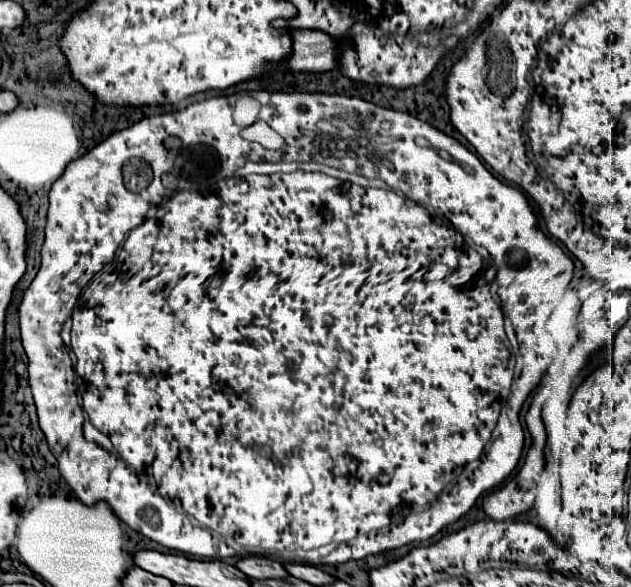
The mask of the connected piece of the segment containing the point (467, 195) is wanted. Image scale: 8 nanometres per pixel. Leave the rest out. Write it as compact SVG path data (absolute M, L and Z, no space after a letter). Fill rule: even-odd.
M253 91L253 92L243 92L243 93L238 93L238 94L234 94L234 95L231 95L231 96L229 96L229 97L211 97L211 99L205 99L205 101L201 101L201 103L193 103L193 105L189 105L189 107L187 107L187 109L183 109L183 111L175 111L175 113L165 113L165 115L155 115L155 117L145 117L145 119L141 119L141 121L137 121L137 123L135 123L135 125L131 125L131 127L127 127L127 129L123 129L123 131L117 131L117 133L113 133L113 135L111 135L111 137L107 137L107 139L105 139L105 141L103 141L103 143L99 143L99 145L97 145L97 147L95 147L95 149L93 149L93 151L89 151L89 153L87 153L87 155L83 155L83 157L79 157L79 159L75 159L75 161L71 161L71 163L69 163L69 165L67 165L67 169L65 169L65 173L63 173L63 175L61 175L61 177L59 177L59 179L57 179L57 181L55 181L55 183L53 183L53 187L51 187L51 193L49 193L49 213L47 213L47 221L46 221L46 226L45 226L45 240L44 240L44 243L43 243L43 246L42 246L42 249L41 249L41 266L40 266L40 269L39 269L39 273L37 273L37 277L35 277L35 279L33 279L33 283L31 283L31 287L29 287L29 289L27 289L27 291L25 291L25 295L23 295L23 301L21 301L21 305L19 305L19 321L21 321L21 343L23 343L23 349L25 349L25 353L27 353L27 359L29 359L29 387L31 387L31 391L33 391L33 401L35 401L35 407L37 407L37 417L39 417L39 427L41 427L41 431L43 431L43 433L45 433L45 439L47 439L47 443L49 443L49 449L51 449L51 453L53 453L53 455L55 455L55 459L57 459L57 463L59 463L59 473L61 473L61 477L63 477L63 479L65 479L65 481L67 481L67 483L69 483L69 487L71 487L71 489L73 489L73 493L75 493L75 495L77 495L77 497L79 497L79 499L81 499L81 501L83 501L83 503L85 503L85 505L95 505L95 503L99 503L99 501L105 501L105 503L107 503L107 505L109 505L109 507L111 507L111 511L115 511L115 515L117 515L117 517L119 517L119 519L121 519L121 521L123 521L123 523L125 523L125 525L129 525L129 527L131 527L131 529L133 529L133 531L141 531L141 533L143 533L143 535L145 535L145 537L149 537L149 539L153 539L153 541L157 541L157 543L159 543L159 545L163 545L163 547L167 547L167 549L175 549L175 551L179 551L179 553L185 553L185 555L193 555L193 557L203 557L203 559L225 559L225 557L232 557L232 556L242 556L242 555L245 555L245 554L246 554L246 555L253 555L253 556L259 556L259 555L261 555L261 556L266 556L266 557L272 557L272 558L276 558L276 557L277 557L277 558L279 558L279 559L281 559L281 561L283 561L283 562L284 562L284 563L304 563L304 564L310 564L310 565L321 565L321 563L322 563L322 564L323 564L323 565L335 565L335 564L340 564L340 563L345 563L345 561L351 561L351 559L363 559L363 557L367 557L367 555L377 555L377 553L381 553L381 551L387 551L387 549L395 549L395 547L401 547L401 545L409 545L409 543L415 543L415 541L425 541L425 539L429 539L429 537L433 537L433 535L437 535L437 533L439 533L439 531L441 531L441 529L443 529L443 527L447 527L447 525L451 525L451 523L455 523L455 521L457 521L457 519L459 519L459 517L461 517L461 515L463 515L463 513L467 513L467 511L469 511L469 509L471 509L471 507L473 507L473 503L475 503L475 501L477 501L477 497L479 497L479 495L481 495L481 493L485 493L485 492L487 492L487 491L488 491L488 490L491 490L491 489L492 489L492 488L494 488L494 487L495 487L495 485L499 485L499 483L503 483L503 481L505 481L505 479L507 479L507 477L509 477L509 473L511 473L511 471L513 471L513 469L515 469L515 467L517 467L517 463L519 463L519 457L521 457L521 449L523 449L523 446L524 446L524 432L523 432L523 428L522 428L522 426L521 426L521 423L520 423L520 420L519 420L519 411L521 411L521 405L523 405L523 402L524 402L524 401L525 401L525 400L526 400L526 399L527 399L527 395L529 395L529 393L531 393L531 391L533 391L533 389L535 389L535 387L537 387L537 385L539 385L539 381L541 381L541 377L543 377L543 375L545 375L545 371L547 371L547 367L549 367L549 365L551 365L551 361L553 361L553 359L555 359L555 357L553 357L553 351L551 351L551 347L549 347L549 345L551 345L551 343L549 343L549 341L551 341L551 337L549 337L549 333L547 333L547 329L545 329L545 323L547 323L547 319L549 319L549 315L551 315L551 311L553 311L553 309L555 309L555 307L557 307L557 303L559 303L559 301L561 301L561 297L563 297L563 291L565 291L565 289L567 289L567 285L569 285L569 281L571 281L571 277L573 277L573 261L571 261L571 259L569 259L569 255L565 255L565 253L563 253L563 249L561 249L561 247L559 247L559 245L555 245L555 243L551 243L551 241L549 241L549 239L547 239L547 237L545 237L545 235L543 235L543 233L541 233L541 229L539 229L539 219L537 219L537 215L535 215L535 211L533 211L533 209L531 209L531 205L529 205L529 203L527 203L527 199L525 199L525 197L523 197L523 193L521 193L521 191L519 191L519 189L515 189L515 187L513 187L513 185L507 185L507 183L503 183L503 181L501 181L501 179L499 179L499 177L495 177L495 175L493 175L493 173L491 173L491 171L487 171L487 167L485 167L485 165L483 165L483 163L481 163L481 159L479 159L479 157L477 157L477 155L475 155L475 153L471 153L471 151L469 151L469 149L467 149L467 147L463 147L463 145L461 145L461 143L459 143L459 141L455 141L455 139L453 139L453 137L447 137L447 135L445 135L445 133L441 133L441 131L437 131L437 129L435 129L435 127L431 127L431 125L429 125L429 123L423 123L423 121L419 121L419 119L415 119L415 117L411 117L411 115L409 115L409 113L399 113L399 111L393 111L393 109L383 109L383 107L377 107L377 105L373 105L373 103L367 103L367 101L359 101L359 99L355 99L355 97L341 97L341 95L323 95L323 93L313 93L313 95L309 95L309 93L269 93L269 91ZM243 95L251 95L251 97L255 97L255 99L259 99L259 113L257 113L257 119L255 119L255 121L253 121L253 123L254 123L254 122L256 122L256 121L258 121L258 120L263 120L263 121L265 121L265 123L267 123L267 124L268 124L268 125L269 125L269 126L270 126L270 127L271 127L271 128L272 128L272 129L273 129L273 130L275 130L275 131L276 131L276 132L278 132L278 133L279 133L279 134L280 134L280 135L281 135L281 136L282 136L282 137L283 137L283 138L284 138L284 139L285 139L285 149L283 149L283 151L287 151L287 153L293 153L293 152L301 152L301 151L302 151L302 150L304 150L304 151L305 151L305 152L311 152L311 153L312 153L312 154L313 154L313 153L318 153L318 150L319 150L319 149L313 149L313 148L314 148L314 146L313 146L313 144L312 144L312 143L313 143L313 141L314 141L314 139L315 139L315 138L316 138L316 136L317 136L317 127L315 127L315 119L327 119L327 121L330 121L330 122L331 122L331 125L333 125L333 124L334 124L334 125L335 125L335 126L336 126L336 127L338 127L338 128L339 128L339 129L340 129L340 131L339 131L339 137L340 137L340 138L347 138L347 137L349 137L349 139L357 139L357 137L365 137L365 135L363 135L363 133L361 133L361 131L363 131L363 123L369 123L369 125L367 125L367 139L381 139L381 141L375 141L375 143L373 143L373 147L375 147L375 153L377 153L377 155L379 155L379 157L381 157L381 159L382 159L382 160L383 160L383 161L386 161L386 162L385 162L385 163L384 163L384 164L380 164L380 165L379 165L379 166L378 166L378 167L377 167L377 177L378 177L378 178L379 178L379 179L380 179L380 180L381 180L381 181L382 181L382 183L381 183L381 184L382 184L382 186L383 186L383 185L384 185L384 188L385 188L385 189L387 189L387 190L389 190L389 185L390 185L390 184L391 184L391 186L392 186L392 187L393 187L393 188L394 188L394 189L395 189L395 191L385 191L385 189L369 189L369 187L359 187L359 185L351 185L351 183L341 183L341 181L339 181L339 179L351 179L351 181L353 181L353 179L355 179L355 183L361 183L361 181L357 181L357 179L359 179L359 177L357 177L357 175L351 175L351 173L343 173L343 171L337 171L337 169L331 169L331 167L325 167L325 165L309 165L309 167L307 167L307 165L305 165L305 167L301 167L301 169L305 169L305 171L323 171L323 173L305 173L305 171L297 171L297 169L299 169L299 163L283 163L283 161L281 161L281 163L271 163L271 150L268 150L268 149L265 149L265 148L263 148L263 147L262 147L262 146L261 146L261 145L260 145L260 144L256 144L256 143L253 143L253 142L249 142L249 141L247 141L247 140L244 140L244 139L243 139L243 138L242 138L242 137L241 137L241 131L242 131L242 130L243 130L243 129L244 129L244 128L245 128L245 127L241 127L241 125L237 125L237 124L236 124L236 123L235 123L235 122L234 122L234 119L233 119L233 113L235 113L235 103L237 103L237 101L239 101L239 99L241 99L241 97L243 97ZM389 163L391 163L391 165L393 165L393 167L394 167L394 169L393 169L393 170L391 170L391 171L389 171ZM161 175L175 175L175 177L177 177L177 181L179 181L179 189L177 189L177 191L169 191L169 189L167 189L167 187L165 187L165 185L163 185L163 181L161 181ZM475 245L481 245L481 247L485 247L485 249L487 249L487 251L489 251L489 255L491 255L491 257L493 257L493 261L495 261L495 267L497 267L497 283L499 283L499 291L497 291L497 293L499 293L499 299L501 299L501 307L499 307L499 305L497 305L497 303L495 303L495 301L493 301L493 297L491 297L491 293L489 293L489 287L491 287L491 283L493 283L493 279L495 279L495 271L489 271L489 263L483 263L483 257L481 257L481 253L479 253L479 251L475 251L475 249L473 249L473 247L475 247ZM71 311L73 311L73 327L71 327L71 347L73 347L73 353L75 353L75 357L77 357L77 365L75 365L75 371L77 371L77 375L79 375L79 377L81 377L81 379L83 379L83 389L81 389L81 395L83 395L83 407L85 407L85 411L87 411L87 415L89 415L89 419L91 419L91 423L93 423L93 427L95 427L95 429L99 429L99 431L101 431L101 433L105 433L105 435L107 435L107 437L109 437L109 439L111 439L111 443L113 443L113 447L115 447L115 451L117 451L117 453L119 453L119 457L117 457L117 455L111 455L111 453L109 453L109 451L105 451L105 449L101 449L101 447L99 447L99 445L95 445L95 443L89 443L89 441L85 441L85 437L83 437L83 413L81 413L81 407L79 407L79 399L77 399L77 393L75 393L75 383L73 383L73 381L75 381L75 373L73 373L73 365L71 365L71 359L69 359L69 351L67 351L67 347L65 347L65 343L63 343L63 339L61 339L61 327L63 327L63 323L65 323L65 321L67 321L67 319L69 319L69 317L71 317ZM503 315L505 315L505 317L507 317L507 319L509 319L509 321L511 321L511 325L513 325L513 329L515 329L515 335L517 335L517 341L519 341L519 354L520 354L520 356L521 356L521 357L522 357L522 362L517 362L517 364L516 364L516 367L515 367L515 357L513 357L513 353L511 353L511 345L509 345L509 341L507 341L507 337L505 337L505 329L503 329ZM509 387L511 387L511 394L510 394L510 396L509 396L509 397L508 397L508 399L507 399L507 403L506 403L506 404L505 404L505 406L504 406L504 408L503 408L503 409L502 409L502 411L501 411L501 407L503 407L503 403L501 403L501 397L507 397L507 395L509 395ZM479 459L480 459L480 463L479 463L479 465L478 465L478 467L477 467L477 469L465 469L465 467L467 467L467 463L475 463L475 461L479 461ZM277 529L281 529L281 533L285 533L285 531L283 531L283 529L305 529L305 535L303 535L303 537L299 537L299 535L277 535L277 533L279 533L279 531L277 531Z

